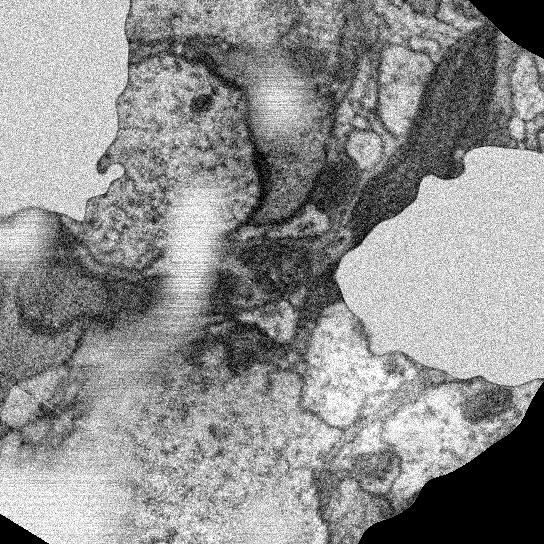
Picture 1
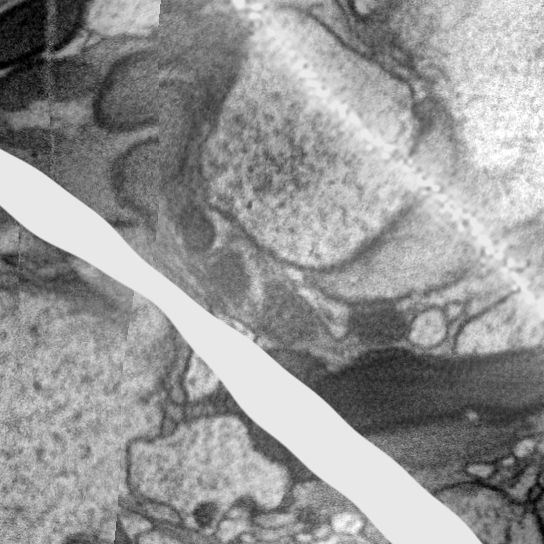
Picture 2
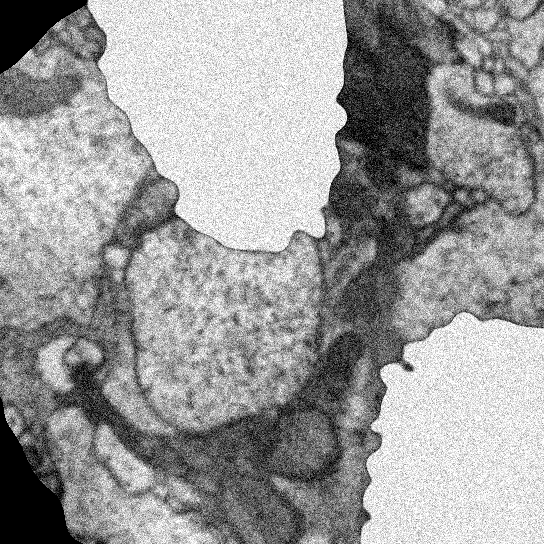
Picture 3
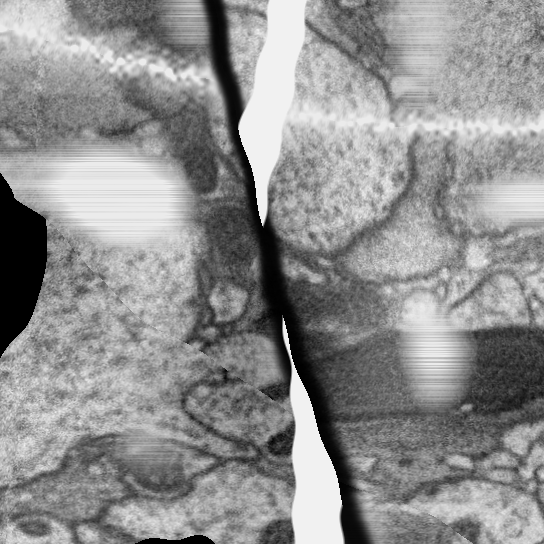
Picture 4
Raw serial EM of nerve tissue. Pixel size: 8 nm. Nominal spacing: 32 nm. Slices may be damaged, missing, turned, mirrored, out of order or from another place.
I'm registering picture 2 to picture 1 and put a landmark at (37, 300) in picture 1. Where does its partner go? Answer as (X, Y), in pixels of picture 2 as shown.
(134, 167)

